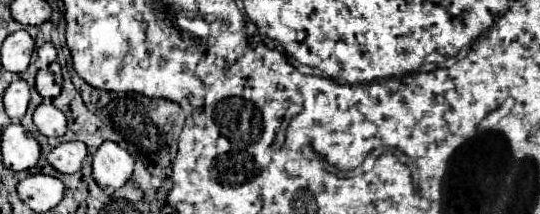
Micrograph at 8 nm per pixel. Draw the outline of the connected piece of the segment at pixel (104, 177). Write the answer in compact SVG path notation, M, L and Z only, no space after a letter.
M105 141L93 157L93 179L103 189L121 189L133 175L135 161L113 141Z

